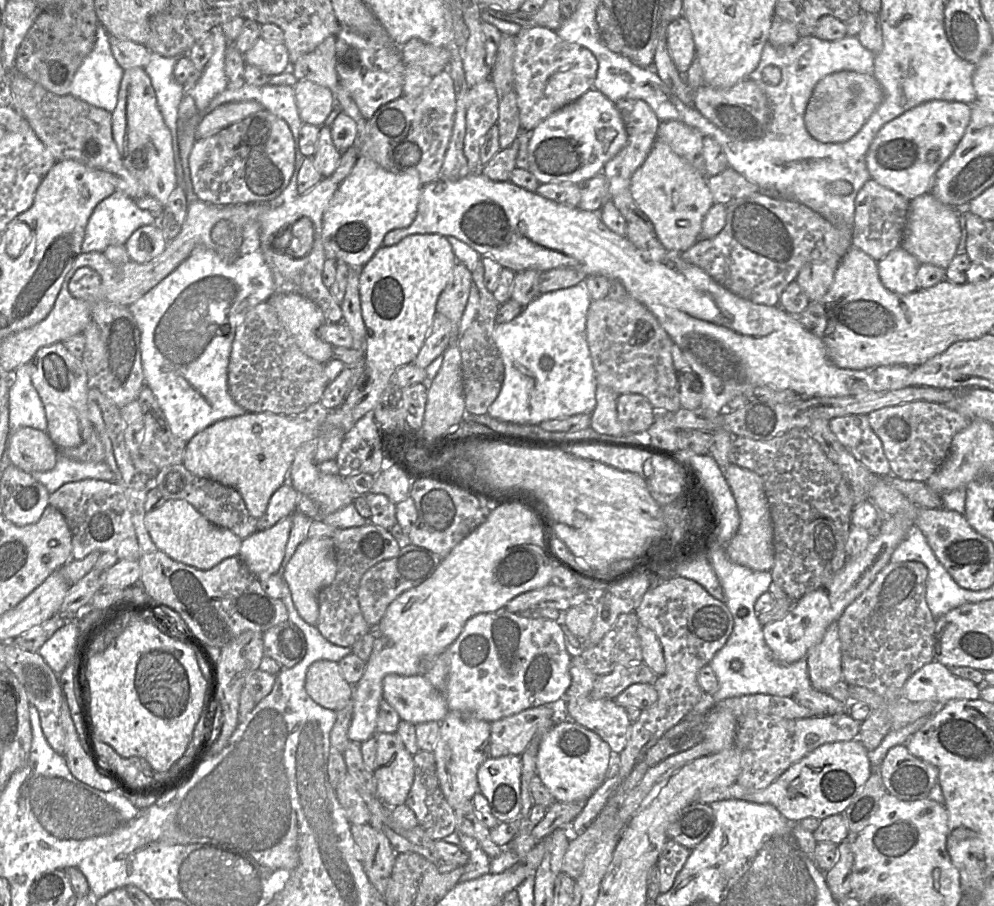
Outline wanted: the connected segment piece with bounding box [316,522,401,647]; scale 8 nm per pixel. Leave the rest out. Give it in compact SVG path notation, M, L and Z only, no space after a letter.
M369 522L360 527L336 529L334 543L337 574L334 581L318 594L319 616L316 628L321 635L340 647L352 647L370 631L358 601L358 588L363 575L377 563L394 558L400 546L389 530Z

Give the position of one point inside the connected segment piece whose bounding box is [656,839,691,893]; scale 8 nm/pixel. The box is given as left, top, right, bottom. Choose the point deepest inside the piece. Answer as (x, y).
(673, 857)

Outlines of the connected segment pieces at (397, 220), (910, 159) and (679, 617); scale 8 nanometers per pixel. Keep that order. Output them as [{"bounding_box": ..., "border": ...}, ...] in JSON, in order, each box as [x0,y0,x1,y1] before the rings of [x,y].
[{"bounding_box":[322,155,423,269],"border":[[[360,155],[323,216],[322,242],[326,258],[361,269],[383,245],[389,231],[406,228],[414,221],[423,186],[418,174],[393,173]]]},{"bounding_box":[866,100,970,201],"border":[[[931,100],[907,110],[886,123],[873,139],[866,153],[870,178],[909,201],[930,193],[938,169],[955,150],[970,118],[970,105],[962,102]]]},{"bounding_box":[619,576,733,786],"border":[[[671,576],[667,581],[652,585],[634,612],[640,624],[656,634],[663,649],[666,668],[653,683],[658,693],[656,702],[642,710],[639,719],[632,723],[627,744],[619,754],[619,786],[634,766],[643,760],[647,750],[689,715],[698,703],[703,691],[697,674],[725,645],[733,629],[733,617],[724,602],[711,596],[695,581],[679,576]]]}]

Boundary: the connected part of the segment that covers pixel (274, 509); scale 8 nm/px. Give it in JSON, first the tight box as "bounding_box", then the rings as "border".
{"bounding_box":[257,483,299,530],"border":[[[284,483],[270,498],[264,515],[257,519],[257,530],[266,530],[292,515],[297,510],[299,495],[292,485]]]}

